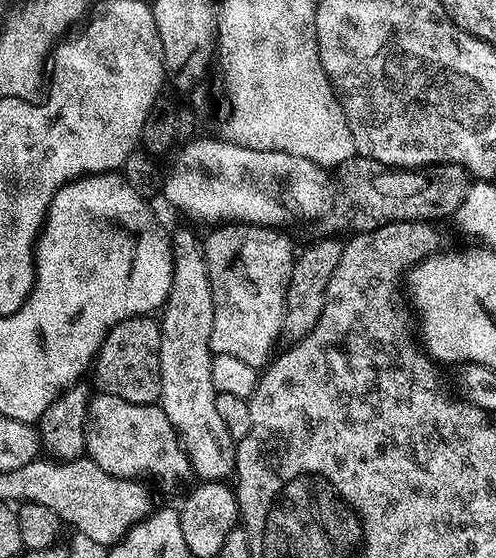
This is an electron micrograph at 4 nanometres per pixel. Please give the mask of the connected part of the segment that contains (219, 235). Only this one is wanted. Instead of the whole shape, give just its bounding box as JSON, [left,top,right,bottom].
[205,223,295,368]

